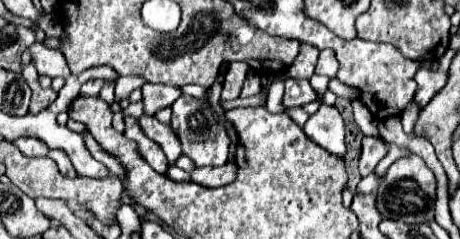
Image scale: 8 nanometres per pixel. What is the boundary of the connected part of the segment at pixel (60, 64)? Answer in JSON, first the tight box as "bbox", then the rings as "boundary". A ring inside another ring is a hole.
{"bbox":[30,42,70,78],"boundary":[[[34,42],[32,48],[30,48],[30,52],[32,52],[32,60],[34,60],[34,64],[36,64],[36,68],[38,68],[40,74],[50,76],[50,78],[56,78],[56,76],[68,78],[70,76],[66,58],[62,56],[60,50],[50,50],[44,44]]]}

